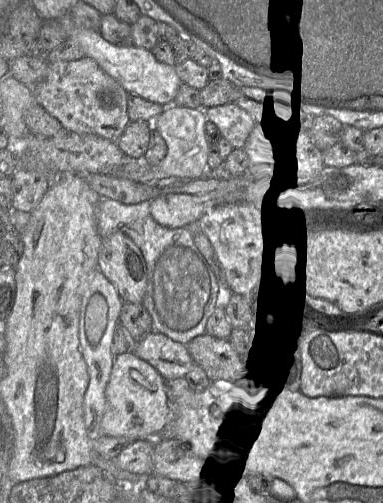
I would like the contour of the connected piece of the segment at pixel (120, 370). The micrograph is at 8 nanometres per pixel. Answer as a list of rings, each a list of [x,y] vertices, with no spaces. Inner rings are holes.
[[[131,350],[115,356],[106,387],[106,409],[102,418],[102,434],[129,437],[136,440],[154,440],[173,419],[165,379],[148,362]]]

